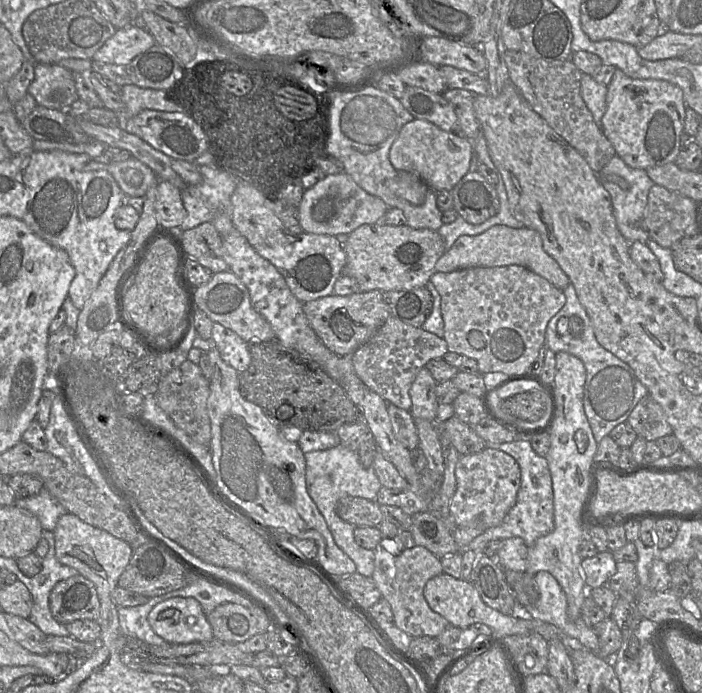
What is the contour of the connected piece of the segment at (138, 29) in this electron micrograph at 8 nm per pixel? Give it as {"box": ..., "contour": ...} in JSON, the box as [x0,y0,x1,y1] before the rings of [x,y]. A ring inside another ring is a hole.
{"box":[93,22,156,65],"contour":[[[132,22],[117,29],[93,55],[93,61],[123,65],[130,63],[137,55],[153,47],[156,41],[140,23]]]}

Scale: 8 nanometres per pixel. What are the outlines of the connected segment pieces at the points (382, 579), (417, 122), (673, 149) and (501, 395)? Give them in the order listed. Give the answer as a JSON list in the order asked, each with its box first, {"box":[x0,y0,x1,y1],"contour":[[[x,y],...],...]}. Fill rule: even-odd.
[{"box":[371,545,450,638],"contour":[[[415,545],[393,556],[379,546],[375,550],[374,571],[371,576],[377,588],[391,606],[393,623],[412,638],[437,638],[450,625],[448,620],[434,612],[424,597],[428,580],[443,573],[441,559],[423,546]]]},{"box":[389,118,473,191],"contour":[[[416,118],[402,127],[389,151],[390,162],[396,170],[417,175],[434,191],[451,191],[470,171],[473,155],[472,141],[461,132],[446,132],[429,121]]]},{"box":[602,68,686,170],"contour":[[[616,68],[607,86],[606,104],[602,132],[628,166],[647,170],[675,162],[686,116],[680,87],[664,80],[632,79]]]},{"box":[488,381,551,432],"contour":[[[534,381],[511,382],[488,397],[491,412],[520,432],[544,425],[548,419],[551,400]]]}]

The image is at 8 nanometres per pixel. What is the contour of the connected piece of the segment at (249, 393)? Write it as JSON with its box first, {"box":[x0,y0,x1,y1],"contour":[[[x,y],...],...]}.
{"box":[239,339,363,433],"contour":[[[276,339],[247,343],[251,364],[246,371],[239,373],[240,393],[245,400],[261,407],[277,428],[296,427],[302,431],[336,433],[344,424],[363,420],[361,409],[309,356],[283,346]]]}

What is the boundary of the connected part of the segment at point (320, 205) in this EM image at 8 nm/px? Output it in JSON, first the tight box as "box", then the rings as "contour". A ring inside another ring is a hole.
{"box":[298,173,388,236],"contour":[[[341,173],[327,175],[312,188],[305,190],[298,213],[303,232],[337,236],[348,235],[364,224],[382,222],[388,208],[382,199],[358,186],[350,175]]]}

